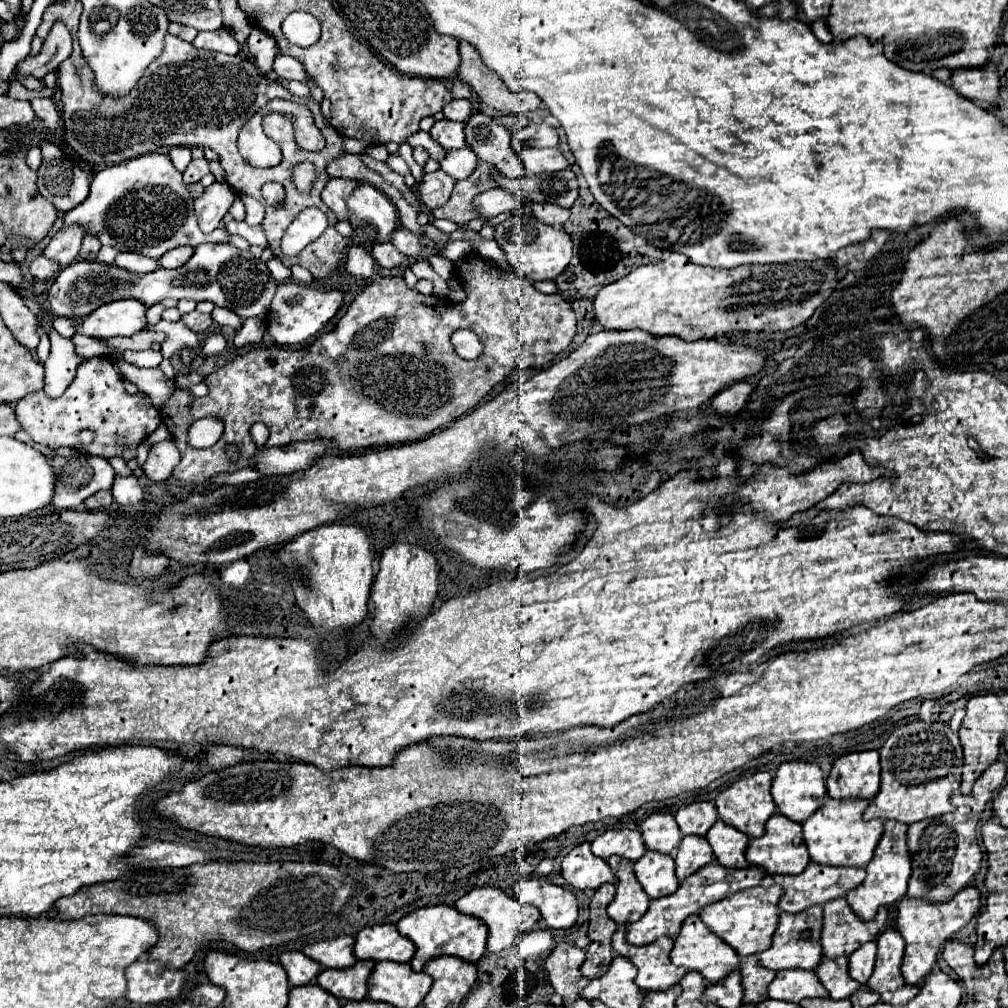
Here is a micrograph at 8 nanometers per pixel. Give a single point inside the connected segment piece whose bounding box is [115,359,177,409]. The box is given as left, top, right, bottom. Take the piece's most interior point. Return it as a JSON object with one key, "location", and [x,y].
{"location":[153,382]}

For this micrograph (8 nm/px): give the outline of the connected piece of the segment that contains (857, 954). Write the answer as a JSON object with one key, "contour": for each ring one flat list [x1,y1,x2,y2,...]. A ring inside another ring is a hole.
{"contour":[[869,941,857,951,853,951,853,955,849,957,849,975,861,985,867,985,871,977,873,963,875,963,875,951,877,951,877,943]]}

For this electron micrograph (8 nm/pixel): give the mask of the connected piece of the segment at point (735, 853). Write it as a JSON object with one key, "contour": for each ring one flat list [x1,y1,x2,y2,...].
{"contour":[[717,821,709,829,709,835,705,835,705,839,713,847,715,861,721,863,723,867,735,867,735,869,749,867,745,859,749,837,745,833,737,831,731,825,725,825,723,821]]}

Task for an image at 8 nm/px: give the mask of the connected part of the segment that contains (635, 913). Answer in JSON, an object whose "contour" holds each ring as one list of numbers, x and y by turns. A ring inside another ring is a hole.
{"contour":[[611,857,607,859,607,863,619,879,615,899,607,907,607,915,617,925,631,925,645,915,649,907,649,897,641,891,641,885,637,885,637,879,633,875,633,863,621,857]]}

